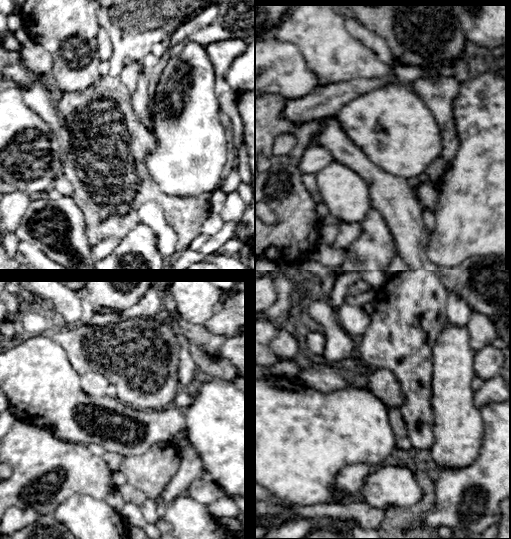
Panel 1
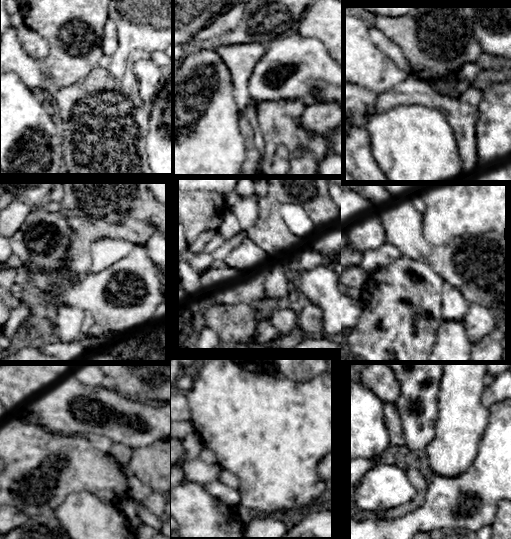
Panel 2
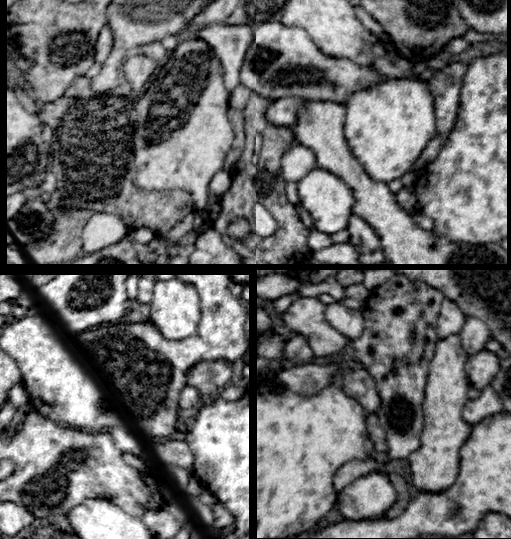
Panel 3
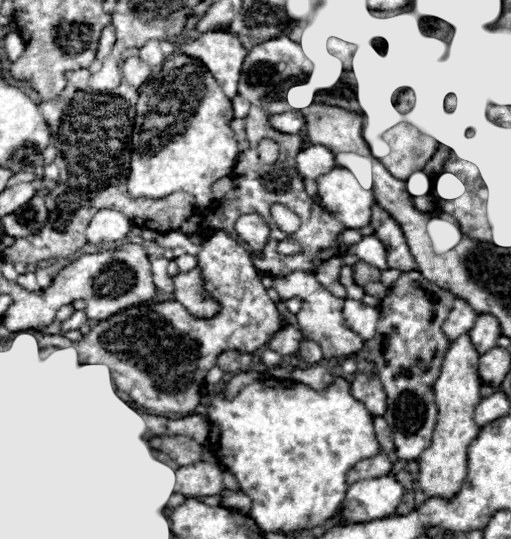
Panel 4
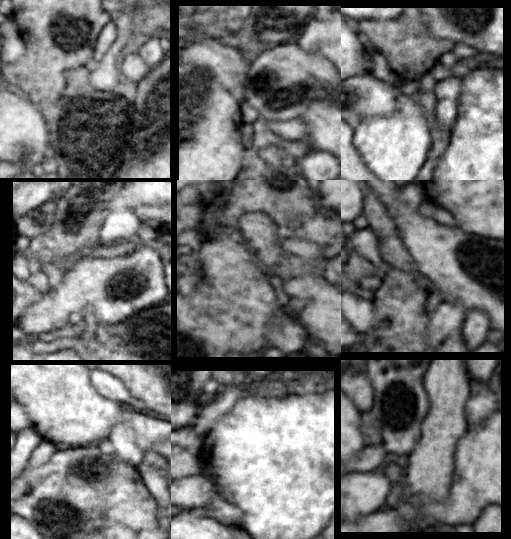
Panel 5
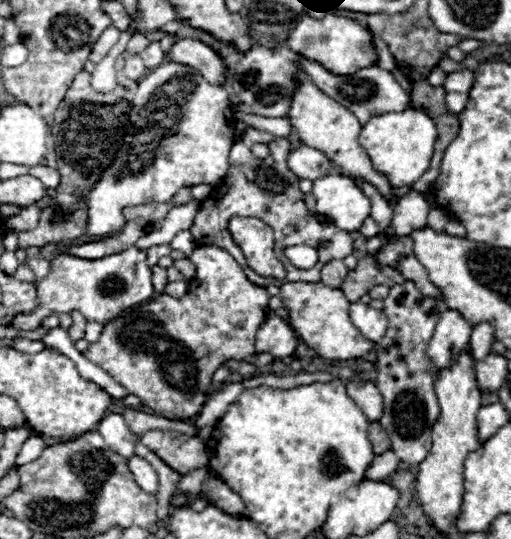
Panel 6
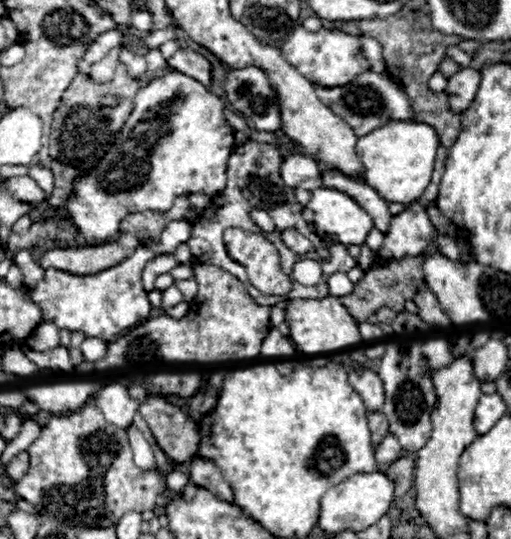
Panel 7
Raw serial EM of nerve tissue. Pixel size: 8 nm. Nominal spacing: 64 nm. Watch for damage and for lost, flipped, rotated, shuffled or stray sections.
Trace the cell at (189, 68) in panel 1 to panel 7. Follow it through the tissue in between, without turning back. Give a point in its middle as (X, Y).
(178, 142)

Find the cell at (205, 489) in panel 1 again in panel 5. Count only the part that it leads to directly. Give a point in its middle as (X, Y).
(193, 493)

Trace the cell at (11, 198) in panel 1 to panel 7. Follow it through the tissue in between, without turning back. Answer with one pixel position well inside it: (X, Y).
(24, 188)

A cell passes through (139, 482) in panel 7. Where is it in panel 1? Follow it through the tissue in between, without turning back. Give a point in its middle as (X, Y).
(47, 472)

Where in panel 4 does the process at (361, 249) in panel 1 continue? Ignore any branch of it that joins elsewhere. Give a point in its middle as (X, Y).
(387, 230)

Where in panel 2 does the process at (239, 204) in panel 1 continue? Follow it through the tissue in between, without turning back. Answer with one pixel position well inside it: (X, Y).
(247, 211)

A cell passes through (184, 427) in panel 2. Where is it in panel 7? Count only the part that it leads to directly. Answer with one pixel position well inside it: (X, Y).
(175, 434)

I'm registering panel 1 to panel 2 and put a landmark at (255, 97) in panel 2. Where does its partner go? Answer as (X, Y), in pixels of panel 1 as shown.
(235, 92)

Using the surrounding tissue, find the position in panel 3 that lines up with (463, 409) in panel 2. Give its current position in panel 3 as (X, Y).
(447, 417)

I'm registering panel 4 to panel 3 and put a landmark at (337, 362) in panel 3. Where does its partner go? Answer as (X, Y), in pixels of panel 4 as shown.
(348, 363)

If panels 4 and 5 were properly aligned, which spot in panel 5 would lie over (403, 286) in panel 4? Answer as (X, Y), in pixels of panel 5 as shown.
(395, 279)

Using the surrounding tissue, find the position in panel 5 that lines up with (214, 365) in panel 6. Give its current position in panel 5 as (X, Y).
(207, 376)

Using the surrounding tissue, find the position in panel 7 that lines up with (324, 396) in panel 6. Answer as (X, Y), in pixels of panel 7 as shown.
(326, 382)

